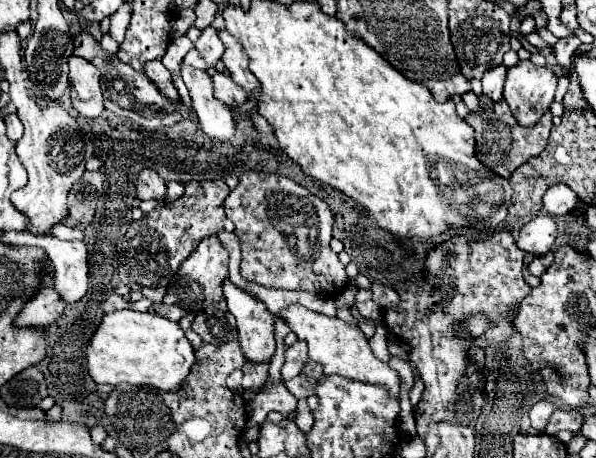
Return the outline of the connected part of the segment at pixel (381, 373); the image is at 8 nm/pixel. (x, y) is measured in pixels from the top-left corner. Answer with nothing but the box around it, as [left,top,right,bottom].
[281,305,401,399]

